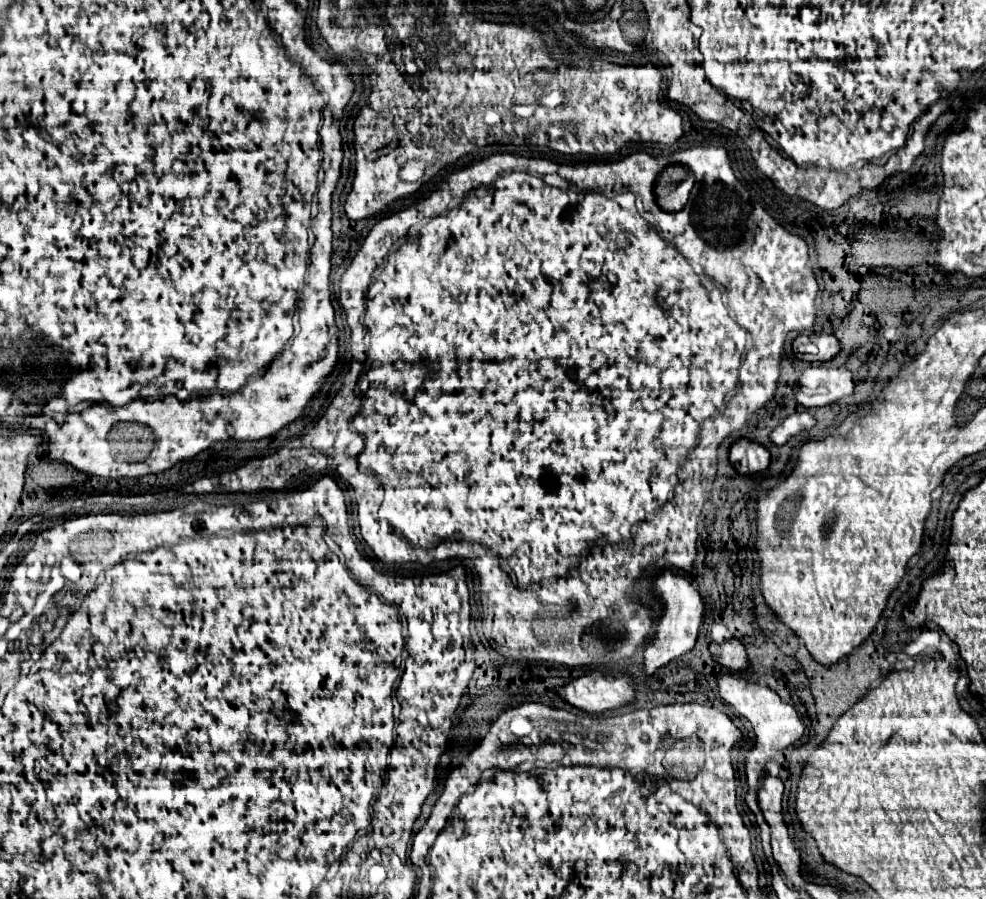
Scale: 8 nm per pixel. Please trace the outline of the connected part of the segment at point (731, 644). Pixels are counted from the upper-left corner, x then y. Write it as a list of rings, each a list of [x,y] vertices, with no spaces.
[[[726,639],[724,643],[710,643],[710,655],[730,671],[748,671],[746,647],[736,639]]]

